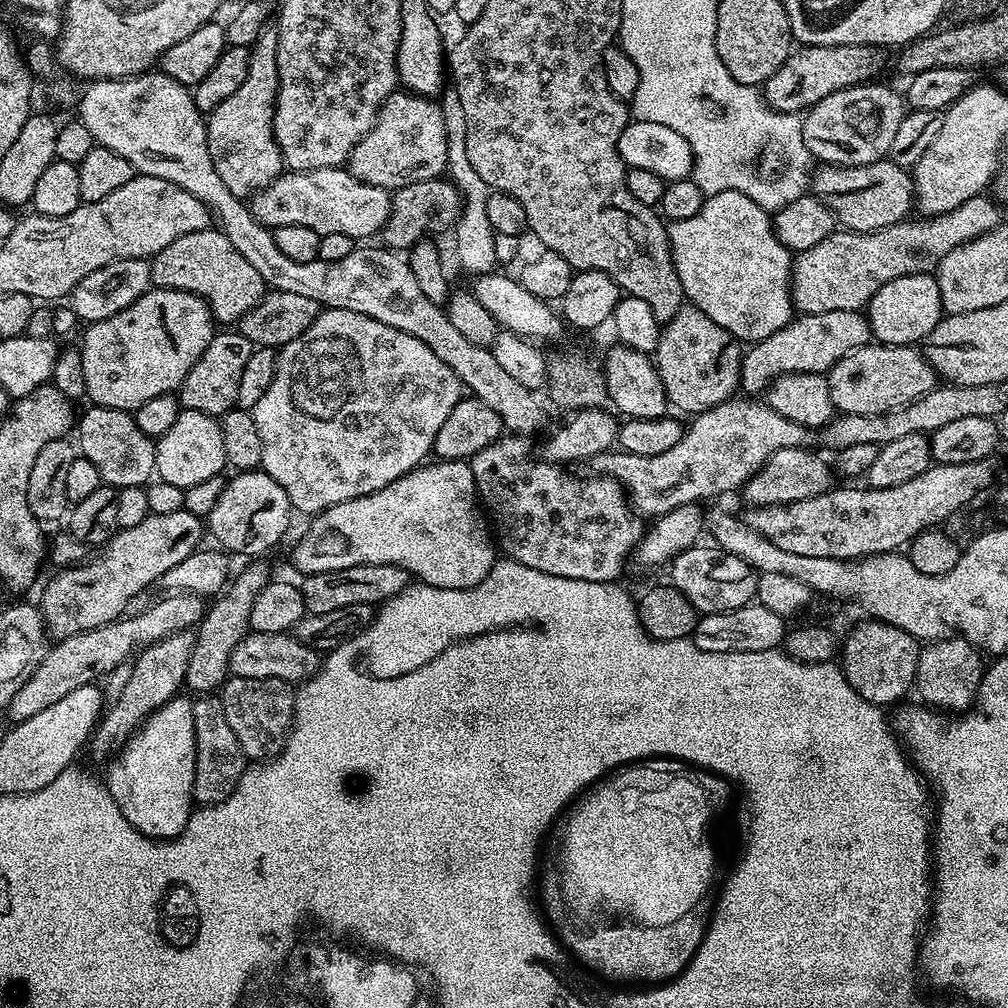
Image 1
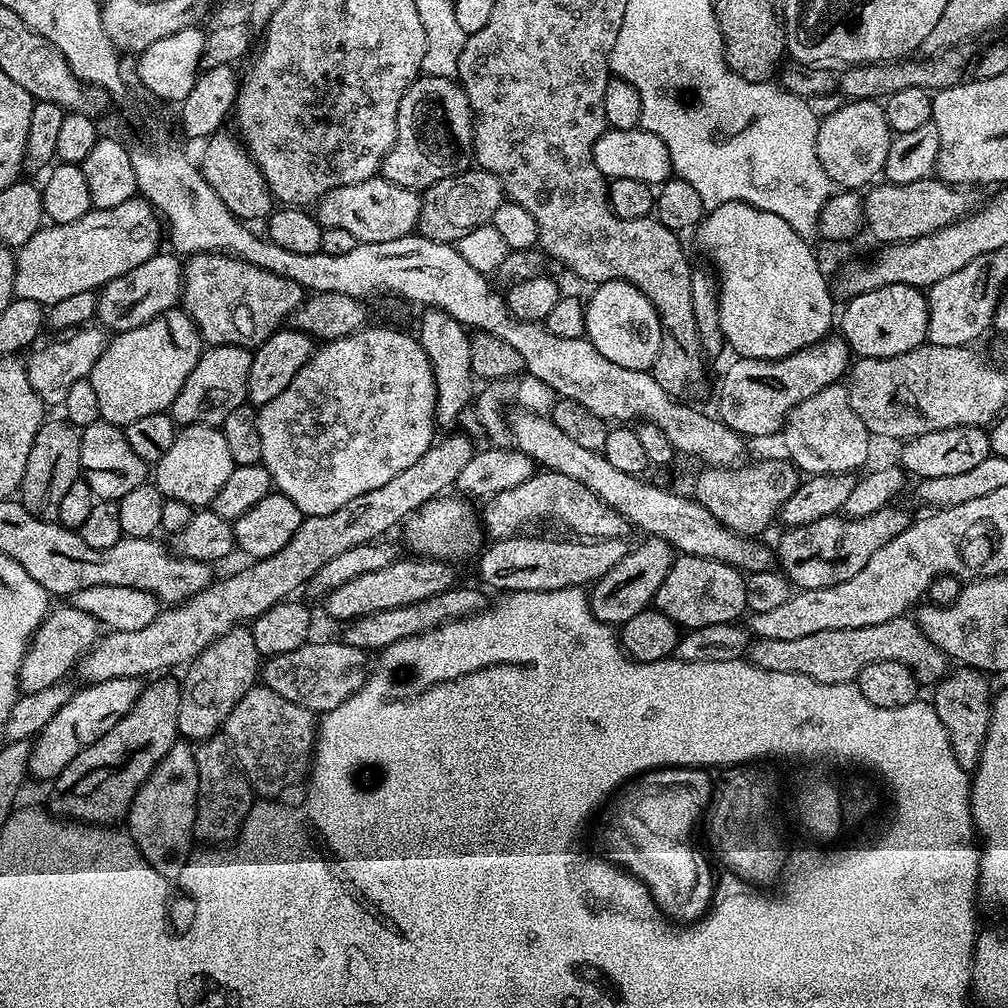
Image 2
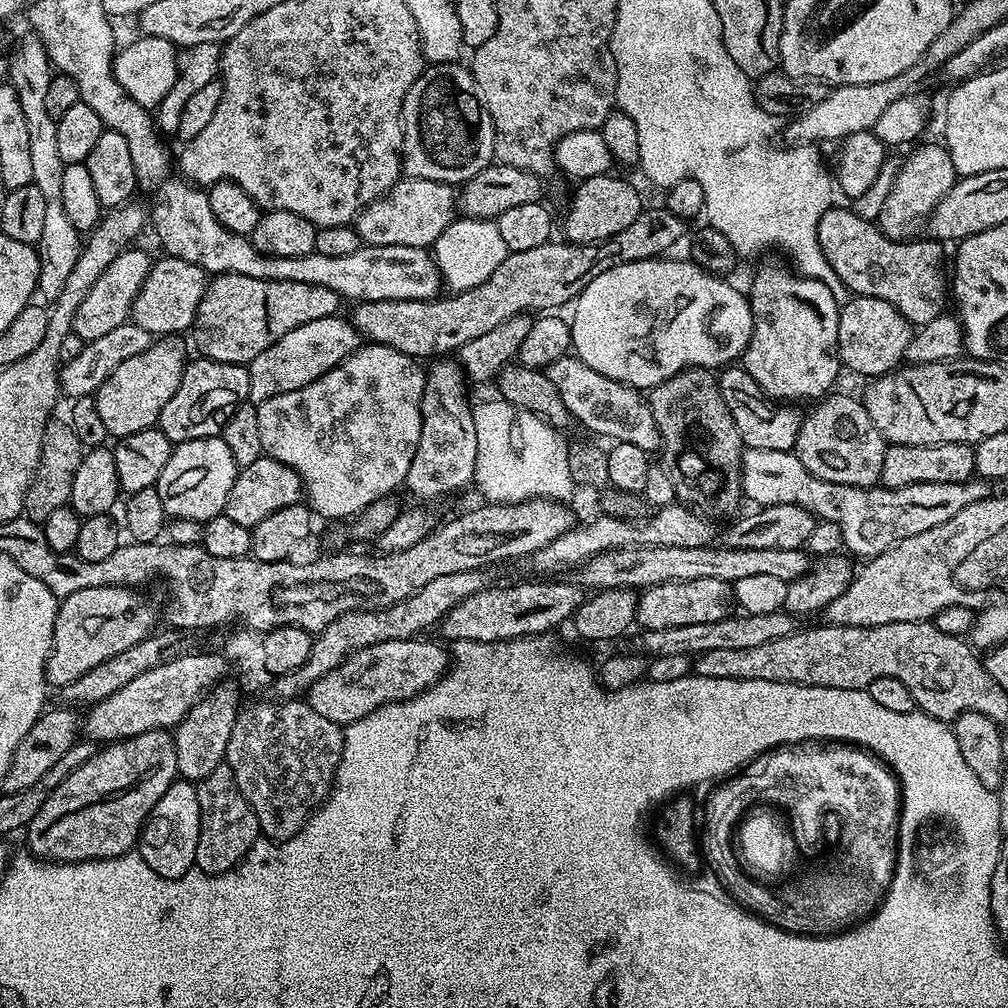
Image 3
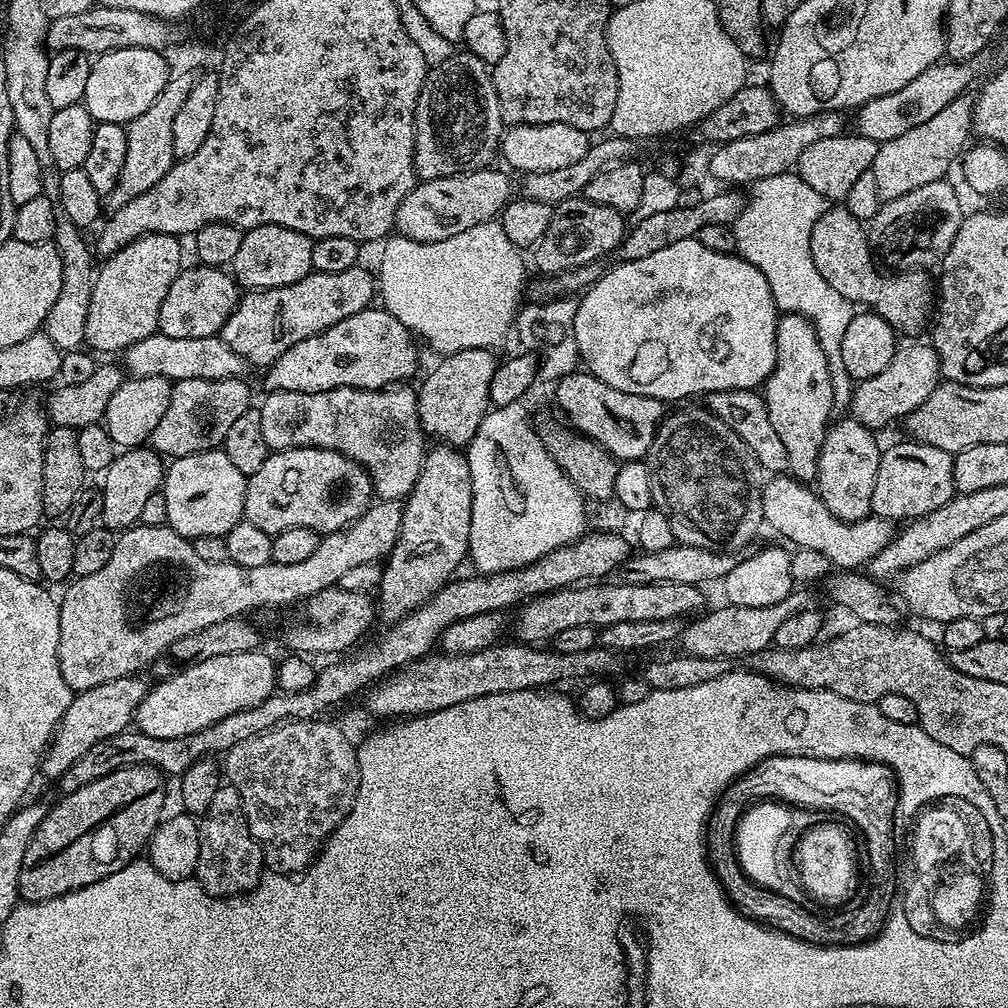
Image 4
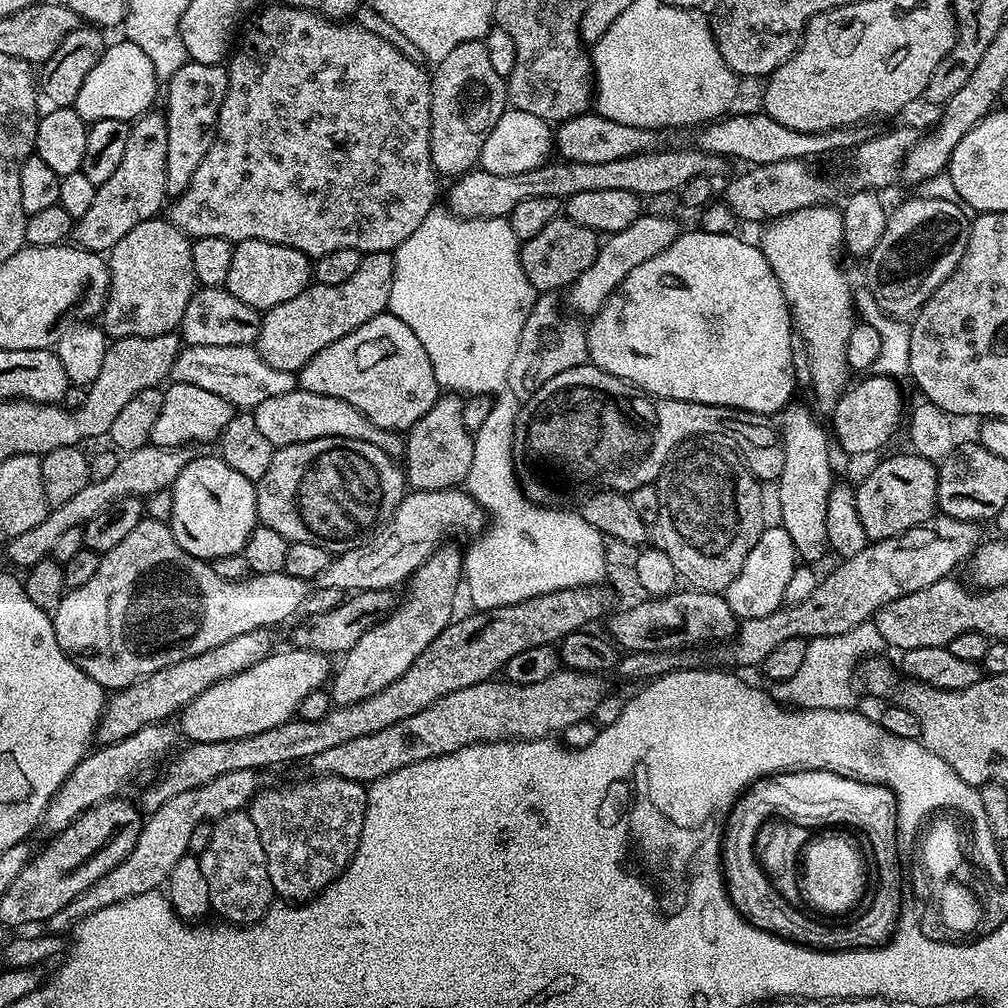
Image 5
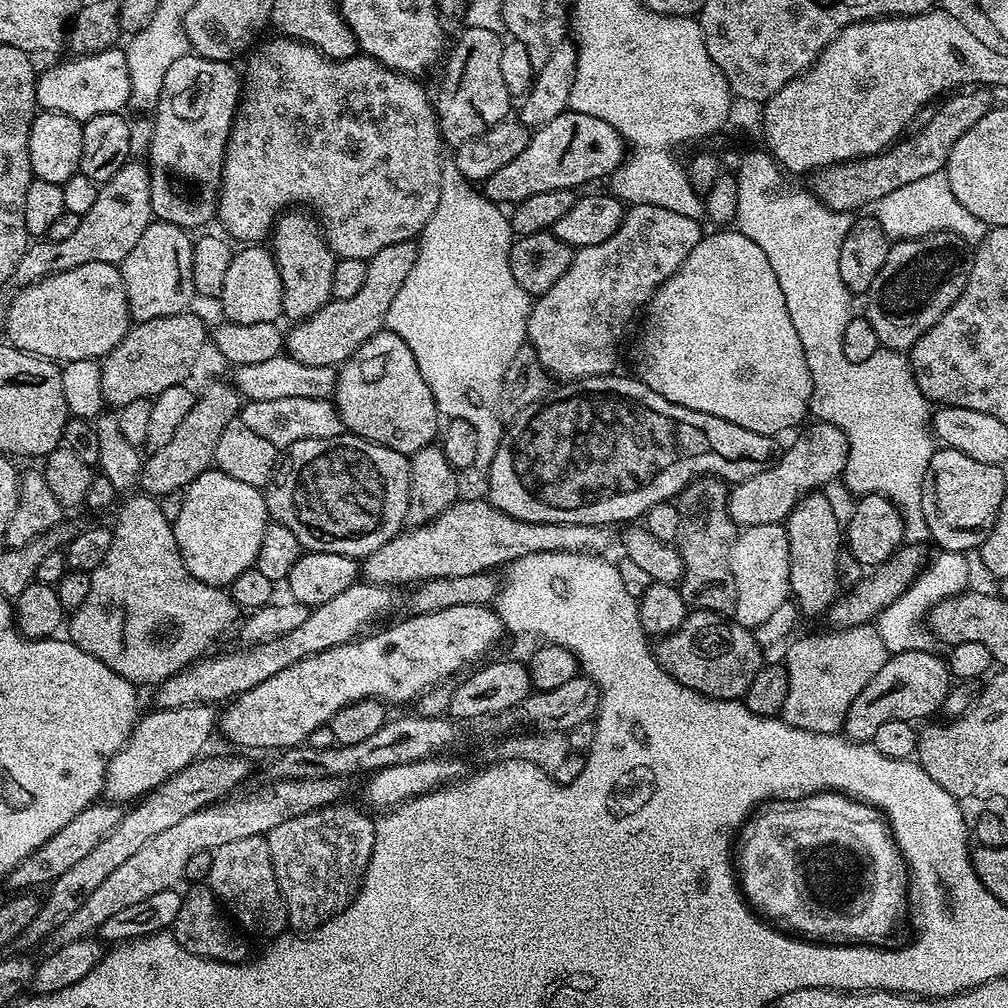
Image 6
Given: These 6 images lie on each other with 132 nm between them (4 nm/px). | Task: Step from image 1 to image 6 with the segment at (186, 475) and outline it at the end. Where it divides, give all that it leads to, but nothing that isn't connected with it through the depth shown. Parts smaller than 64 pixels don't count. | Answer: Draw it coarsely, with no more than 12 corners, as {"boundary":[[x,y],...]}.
{"boundary":[[219,470],[172,521],[194,578],[230,586],[256,563],[265,493]]}

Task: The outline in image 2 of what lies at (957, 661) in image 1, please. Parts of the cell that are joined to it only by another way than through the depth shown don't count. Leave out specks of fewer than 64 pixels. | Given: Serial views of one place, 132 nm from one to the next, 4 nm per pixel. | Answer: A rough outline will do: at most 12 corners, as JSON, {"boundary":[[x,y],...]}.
{"boundary":[[962,666],[933,689],[964,771],[977,769],[992,690]]}

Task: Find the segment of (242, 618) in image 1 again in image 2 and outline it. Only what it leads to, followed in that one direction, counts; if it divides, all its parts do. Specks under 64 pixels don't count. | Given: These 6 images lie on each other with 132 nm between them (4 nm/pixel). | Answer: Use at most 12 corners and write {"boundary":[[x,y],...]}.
{"boundary":[[249,627],[213,641],[183,673],[179,735],[215,735],[262,668]]}

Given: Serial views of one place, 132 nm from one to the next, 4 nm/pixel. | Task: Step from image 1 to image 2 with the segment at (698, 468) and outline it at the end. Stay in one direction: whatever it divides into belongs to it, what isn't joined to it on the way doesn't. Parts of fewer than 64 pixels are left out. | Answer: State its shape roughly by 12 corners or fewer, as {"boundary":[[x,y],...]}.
{"boundary":[[536,470],[483,501],[492,540],[553,520],[576,538],[630,525],[566,474]]}

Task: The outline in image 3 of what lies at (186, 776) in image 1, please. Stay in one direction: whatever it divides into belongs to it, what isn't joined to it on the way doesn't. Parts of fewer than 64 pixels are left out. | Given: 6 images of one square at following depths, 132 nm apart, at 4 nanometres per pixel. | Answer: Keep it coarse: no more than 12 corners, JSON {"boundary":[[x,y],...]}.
{"boundary":[[175,779],[140,829],[138,855],[161,881],[193,871],[196,784]]}

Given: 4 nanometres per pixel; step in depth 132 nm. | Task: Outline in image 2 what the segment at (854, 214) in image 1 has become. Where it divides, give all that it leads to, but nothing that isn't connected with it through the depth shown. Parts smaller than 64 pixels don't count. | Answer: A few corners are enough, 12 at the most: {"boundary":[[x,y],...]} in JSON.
{"boundary":[[939,178],[876,182],[867,231],[901,244],[967,216],[975,191]]}

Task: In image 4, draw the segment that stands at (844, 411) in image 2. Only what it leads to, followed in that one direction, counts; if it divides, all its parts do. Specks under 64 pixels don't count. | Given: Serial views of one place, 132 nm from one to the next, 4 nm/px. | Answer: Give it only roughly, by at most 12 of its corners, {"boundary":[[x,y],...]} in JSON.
{"boundary":[[851,418],[829,427],[818,495],[839,520],[872,515],[882,444]]}

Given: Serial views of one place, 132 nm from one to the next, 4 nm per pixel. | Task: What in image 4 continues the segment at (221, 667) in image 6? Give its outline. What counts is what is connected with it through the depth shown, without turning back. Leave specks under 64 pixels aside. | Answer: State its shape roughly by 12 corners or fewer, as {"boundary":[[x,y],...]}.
{"boundary":[[136,674],[75,693],[44,750],[52,782],[129,731],[149,689]]}

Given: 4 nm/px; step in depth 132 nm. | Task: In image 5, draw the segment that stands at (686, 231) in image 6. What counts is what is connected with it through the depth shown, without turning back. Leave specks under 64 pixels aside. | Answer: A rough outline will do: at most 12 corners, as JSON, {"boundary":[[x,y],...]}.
{"boundary":[[642,214],[601,243],[566,295],[595,316],[636,266],[680,237]]}

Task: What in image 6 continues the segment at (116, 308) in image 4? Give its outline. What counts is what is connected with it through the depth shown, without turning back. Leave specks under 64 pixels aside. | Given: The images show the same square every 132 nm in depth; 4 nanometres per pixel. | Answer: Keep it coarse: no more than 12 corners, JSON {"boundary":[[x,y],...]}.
{"boundary":[[153,219],[119,265],[133,321],[193,307],[193,237]]}

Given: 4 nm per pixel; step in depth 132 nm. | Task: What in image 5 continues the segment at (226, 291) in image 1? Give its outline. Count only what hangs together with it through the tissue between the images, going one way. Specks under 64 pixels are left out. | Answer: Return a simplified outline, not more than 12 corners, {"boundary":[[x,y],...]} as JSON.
{"boundary":[[370,252],[349,281],[263,313],[256,351],[299,373],[387,309],[396,262]]}

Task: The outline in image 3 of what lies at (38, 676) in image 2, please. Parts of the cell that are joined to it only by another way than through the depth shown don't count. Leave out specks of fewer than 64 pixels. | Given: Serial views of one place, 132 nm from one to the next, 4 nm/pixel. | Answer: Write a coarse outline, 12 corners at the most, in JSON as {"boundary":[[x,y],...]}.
{"boundary":[[131,588],[59,601],[44,671],[53,689],[153,635]]}

